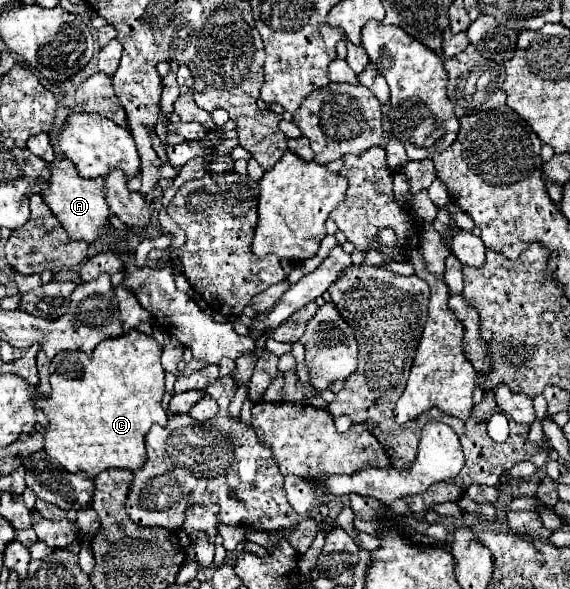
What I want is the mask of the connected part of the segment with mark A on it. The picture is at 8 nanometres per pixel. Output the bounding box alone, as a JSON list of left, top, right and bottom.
[42,160,110,244]

